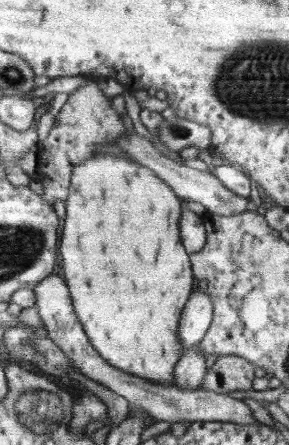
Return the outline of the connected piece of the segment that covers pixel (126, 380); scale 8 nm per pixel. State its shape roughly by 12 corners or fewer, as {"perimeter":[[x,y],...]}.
{"perimeter":[[65,279],[36,284],[53,343],[88,378],[156,421],[258,423],[231,395],[160,384],[91,343]]}

